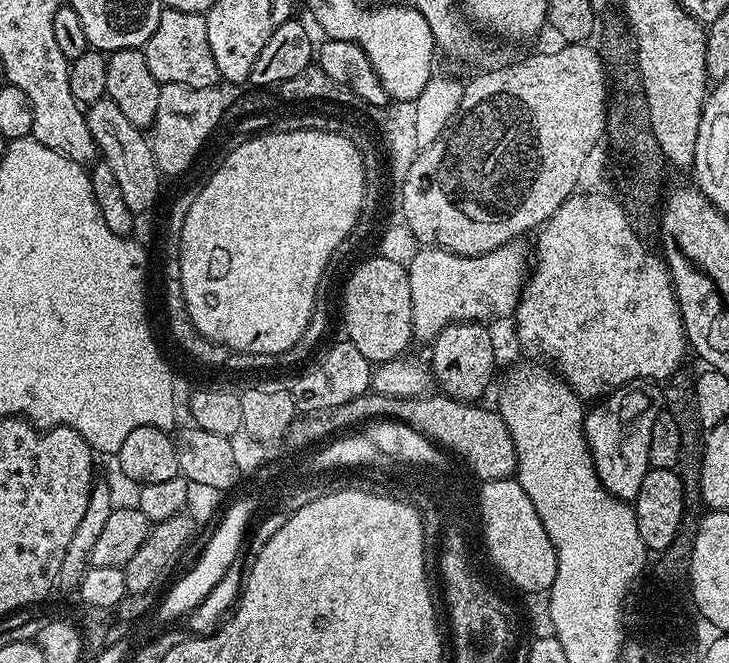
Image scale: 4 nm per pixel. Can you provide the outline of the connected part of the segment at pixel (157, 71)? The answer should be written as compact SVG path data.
M164 8L158 18L158 26L154 26L154 34L150 34L142 51L146 66L150 66L150 74L154 74L160 85L215 88L221 83L220 71L210 50L207 15Z

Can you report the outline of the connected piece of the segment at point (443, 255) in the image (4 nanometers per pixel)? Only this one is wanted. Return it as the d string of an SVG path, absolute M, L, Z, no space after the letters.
M520 242L503 244L498 250L490 250L481 256L463 256L445 248L437 248L435 252L423 250L419 254L412 254L408 281L413 337L417 341L431 342L443 328L462 320L489 322L488 320L504 320L507 316L509 319L515 313L524 282L530 275L530 252L522 245Z

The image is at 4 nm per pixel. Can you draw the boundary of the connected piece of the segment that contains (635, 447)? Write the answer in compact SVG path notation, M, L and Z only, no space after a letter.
M631 380L613 389L592 407L585 413L584 436L599 480L620 500L635 501L642 480L651 467L650 439L654 422L664 408L663 389L655 381Z

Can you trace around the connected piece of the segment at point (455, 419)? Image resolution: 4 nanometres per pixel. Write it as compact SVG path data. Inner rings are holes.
M369 390L358 398L350 398L350 402L342 402L344 408L337 408L336 412L329 413L327 417L309 419L305 414L301 415L299 420L304 423L304 427L300 435L304 440L312 440L314 436L324 436L326 431L335 430L340 434L345 430L355 429L355 424L396 421L412 427L445 453L464 460L465 466L477 476L477 481L509 479L516 471L516 447L499 411L492 409L491 412L488 408L479 408L479 403L456 400L452 396L432 395L390 398L386 394Z

